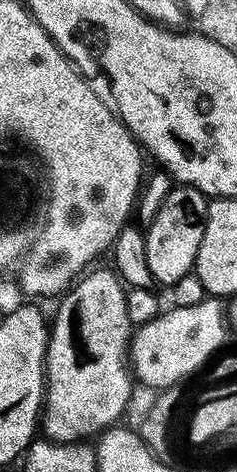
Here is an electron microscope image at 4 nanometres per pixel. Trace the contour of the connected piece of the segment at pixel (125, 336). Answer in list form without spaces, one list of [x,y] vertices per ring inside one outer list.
[[[96,267],[91,271],[88,271],[85,275],[82,275],[75,283],[73,287],[70,287],[61,297],[60,304],[57,308],[55,318],[52,317],[48,337],[47,337],[47,350],[46,360],[44,362],[44,401],[43,409],[41,411],[41,432],[42,435],[52,442],[59,442],[63,445],[72,445],[84,441],[85,437],[94,437],[103,430],[113,426],[120,418],[118,418],[125,406],[128,404],[131,394],[133,392],[133,378],[131,370],[128,364],[130,339],[133,334],[133,325],[127,316],[126,308],[126,291],[119,276],[112,269]]]

